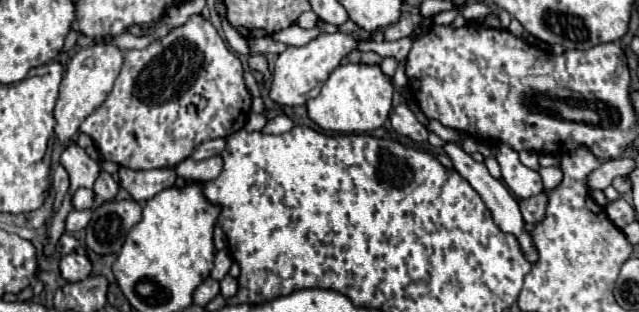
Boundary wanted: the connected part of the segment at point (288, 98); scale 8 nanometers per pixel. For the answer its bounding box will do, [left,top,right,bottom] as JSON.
[269,32,357,106]

